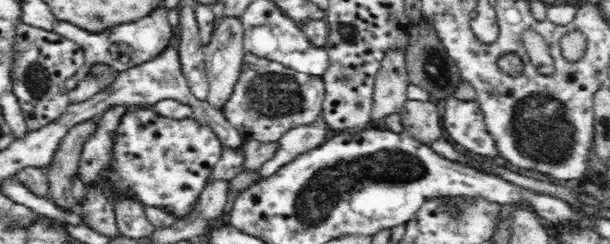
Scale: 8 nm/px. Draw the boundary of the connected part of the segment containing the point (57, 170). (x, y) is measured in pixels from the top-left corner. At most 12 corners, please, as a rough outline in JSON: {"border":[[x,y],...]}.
{"border":[[93,120],[73,126],[47,170],[50,197],[68,210]]}

